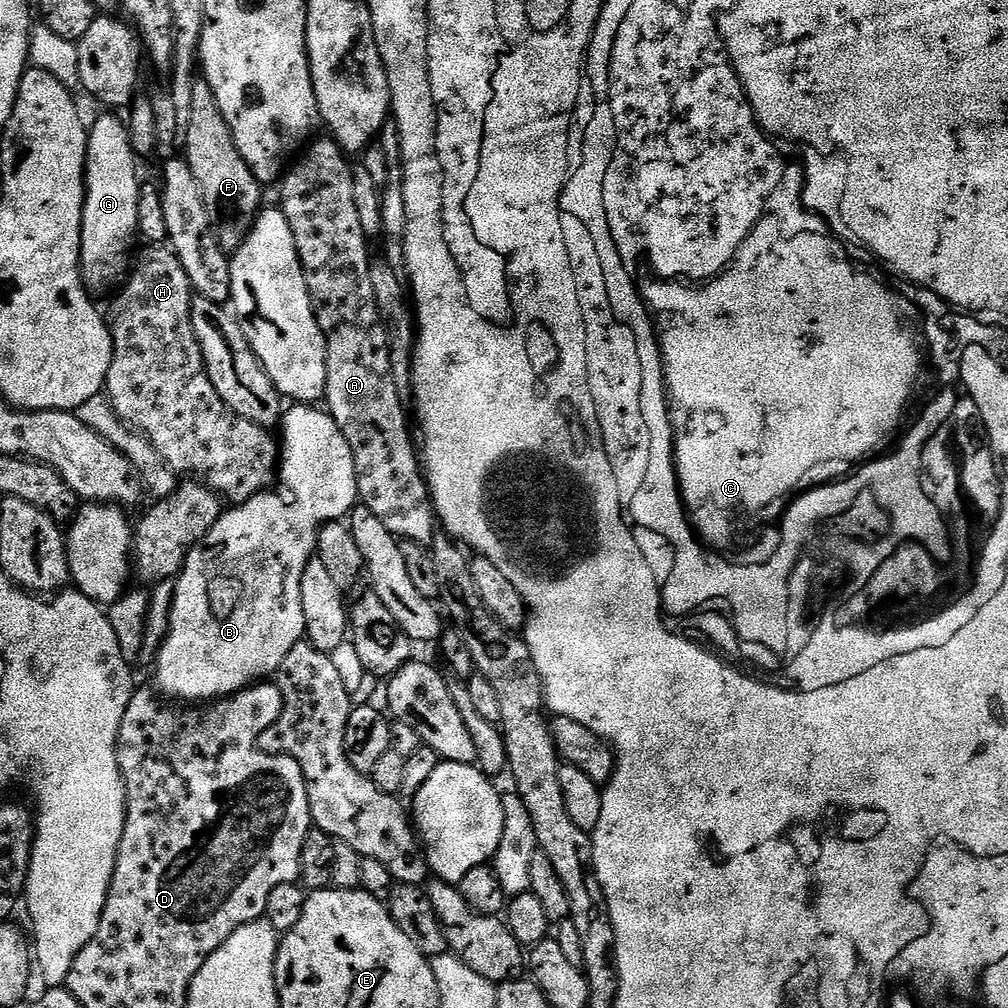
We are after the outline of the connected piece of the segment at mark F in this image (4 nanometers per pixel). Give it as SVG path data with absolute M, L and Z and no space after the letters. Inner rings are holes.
M196 78L193 82L190 109L190 130L186 134L182 156L198 181L198 190L202 190L202 202L206 202L206 214L210 218L216 241L220 243L224 252L235 254L250 234L250 230L256 224L256 217L262 211L262 185L254 178L250 166L246 166L234 142L230 126L226 118L222 118L222 110L218 110L214 90L210 90L203 78Z

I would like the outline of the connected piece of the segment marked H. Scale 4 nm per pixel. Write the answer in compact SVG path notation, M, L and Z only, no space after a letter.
M144 246L144 249L139 252L140 249L135 253L134 263L131 265L122 287L111 297L113 300L108 312L106 308L108 333L112 335L112 361L110 362L106 385L107 400L123 424L128 425L152 444L154 450L161 456L166 468L172 469L174 473L181 477L184 475L184 478L191 478L193 481L205 484L207 488L212 489L217 496L223 498L229 505L239 506L255 501L276 480L277 441L276 444L272 441L273 433L269 429L259 428L254 422L242 418L237 412L227 408L222 402L222 398L218 398L218 390L214 390L214 382L210 382L208 371L204 369L204 359L202 358L202 350L198 346L198 338L194 338L194 322L190 318L194 295L192 283L190 278L186 278L186 270L182 270L182 262L178 259L176 253L168 246Z

